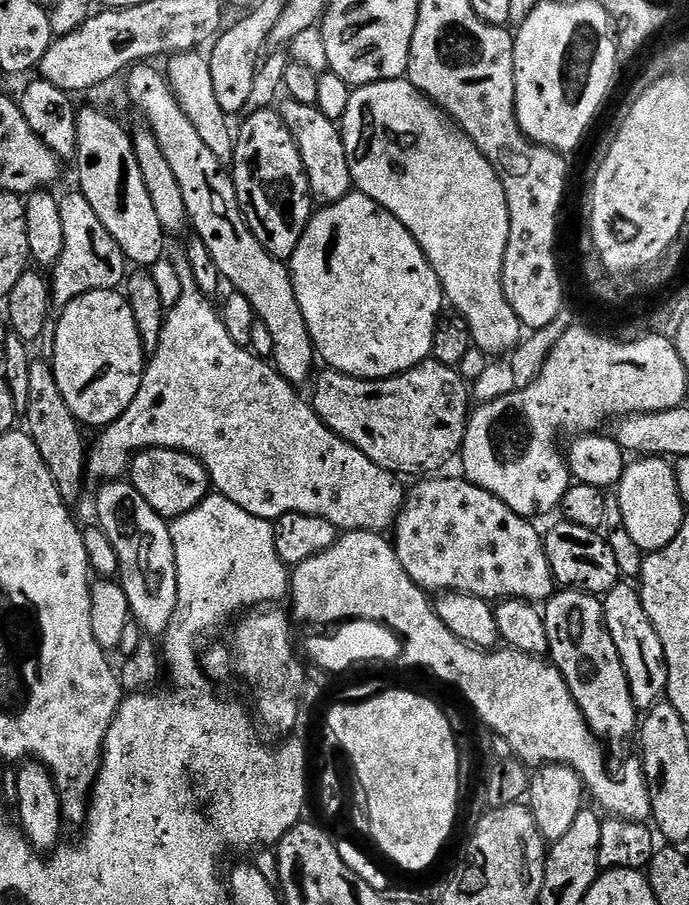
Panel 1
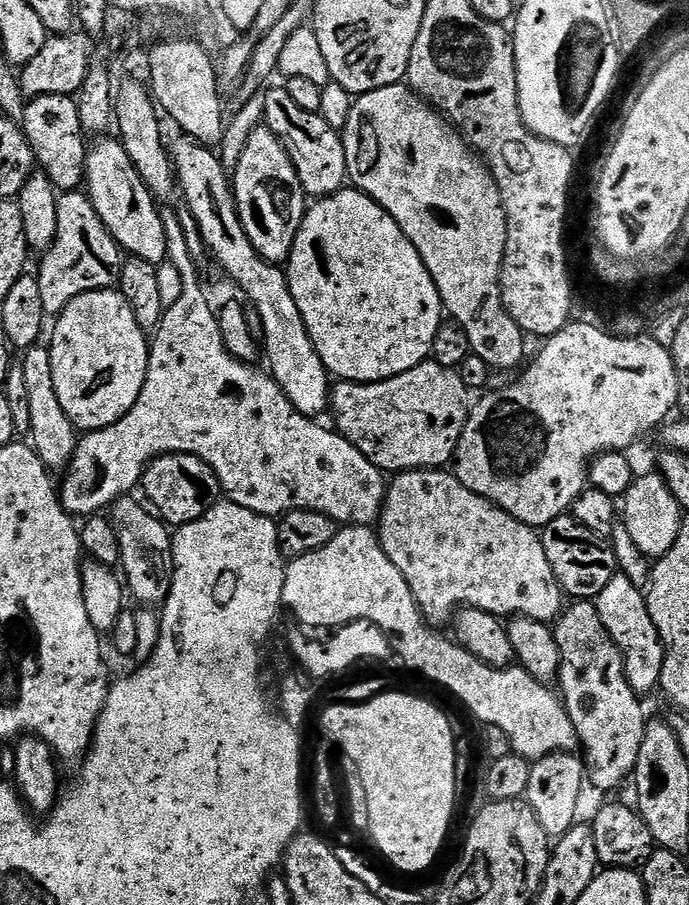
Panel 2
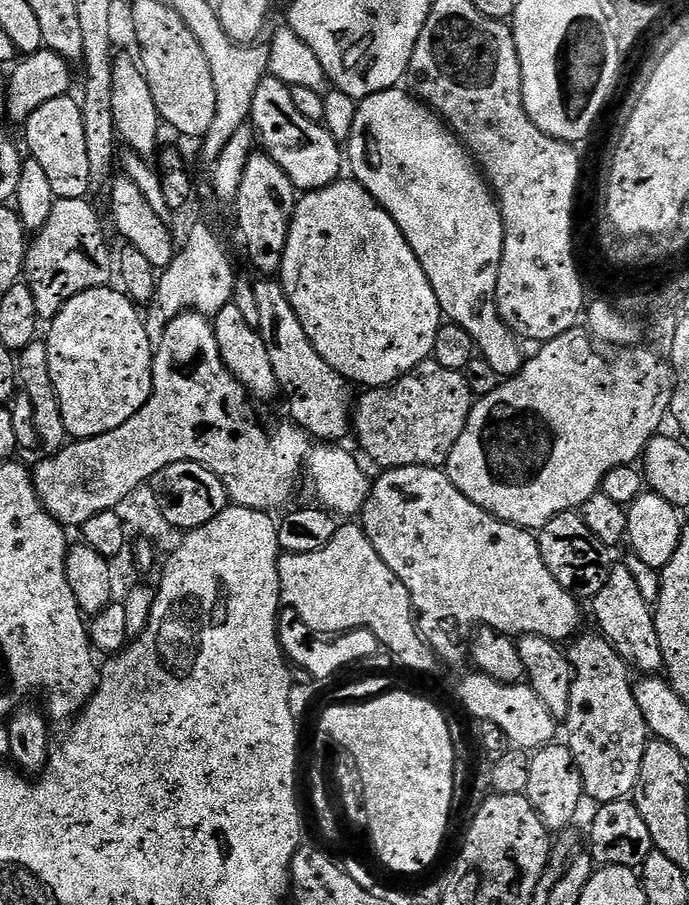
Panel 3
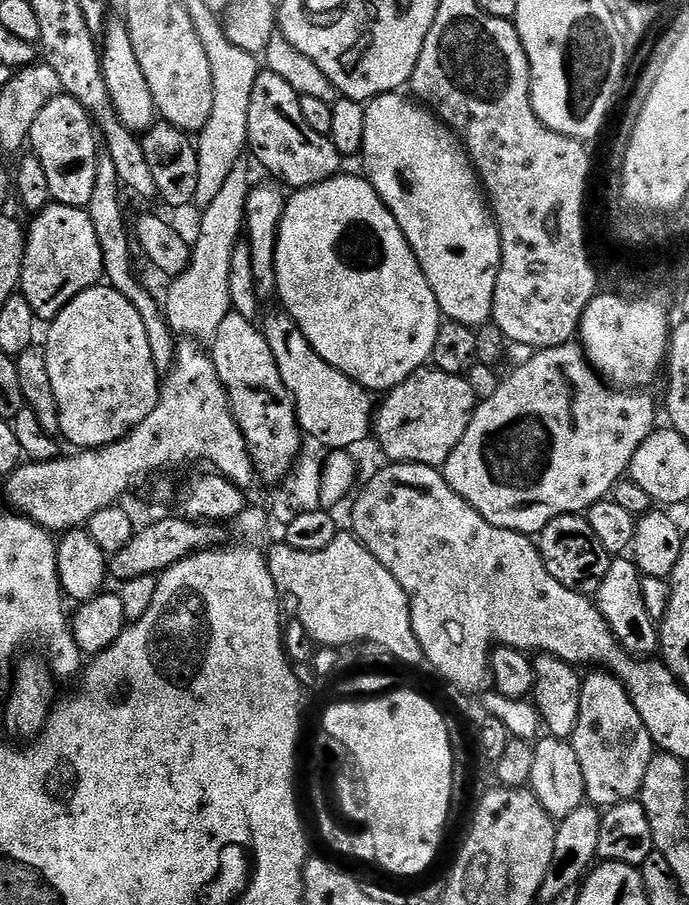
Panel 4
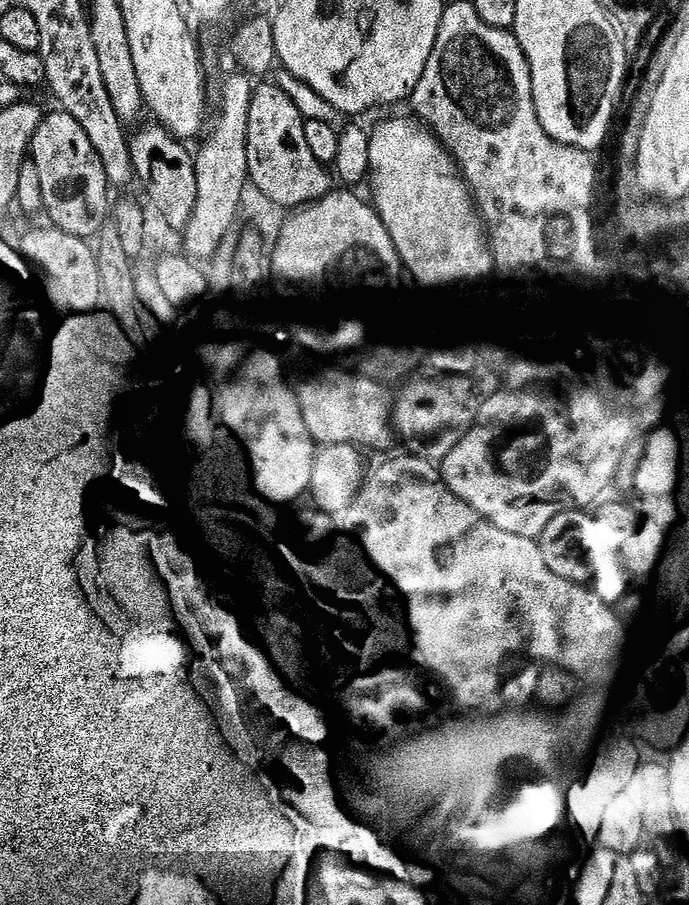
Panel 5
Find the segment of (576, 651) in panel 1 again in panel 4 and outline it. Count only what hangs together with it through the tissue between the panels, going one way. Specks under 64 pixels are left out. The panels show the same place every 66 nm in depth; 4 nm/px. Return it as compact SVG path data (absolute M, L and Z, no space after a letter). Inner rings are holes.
M592 670L582 680L582 694L578 702L578 726L570 743L578 754L578 766L582 766L584 794L589 805L600 810L613 808L640 795L642 778L646 778L646 766L650 766L654 745L642 714L634 706L623 684L603 670Z

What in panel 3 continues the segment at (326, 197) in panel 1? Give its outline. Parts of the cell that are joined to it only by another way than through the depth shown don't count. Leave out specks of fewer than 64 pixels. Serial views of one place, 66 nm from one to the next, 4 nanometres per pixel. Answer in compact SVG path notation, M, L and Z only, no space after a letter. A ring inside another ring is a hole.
M267 75L262 82L258 82L258 90L254 90L250 125L263 155L278 162L286 178L290 178L290 182L301 193L325 188L341 179L340 167L343 169L346 164L341 141L330 135L323 123L304 117L298 106L294 106L291 87L278 78Z

